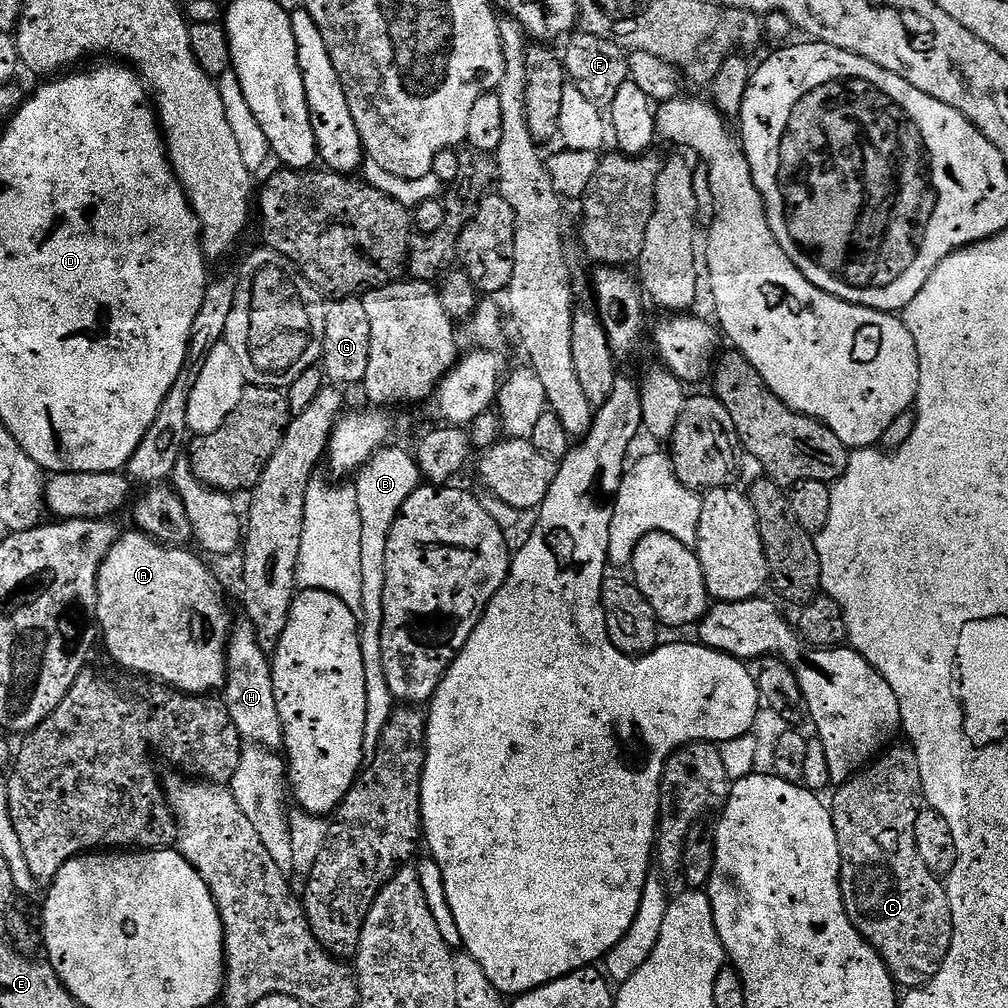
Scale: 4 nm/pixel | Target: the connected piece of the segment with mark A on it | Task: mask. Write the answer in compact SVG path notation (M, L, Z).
M139 530L125 531L119 540L114 542L114 546L106 554L100 566L98 574L98 586L96 587L96 613L95 623L98 625L98 632L104 635L104 644L108 647L108 652L124 668L129 668L132 672L137 672L140 678L155 678L161 684L167 684L170 688L176 688L179 692L187 692L189 696L202 696L215 693L223 689L224 679L228 671L226 670L226 654L228 653L228 637L232 631L234 617L228 613L228 604L224 601L224 592L220 589L220 584L216 581L216 576L199 560L201 557L195 551L187 552L189 549L184 546L169 546L161 544L158 540L153 540L150 536L145 536Z

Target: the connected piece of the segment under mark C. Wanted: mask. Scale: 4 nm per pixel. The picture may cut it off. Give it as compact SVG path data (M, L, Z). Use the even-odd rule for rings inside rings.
M903 746L904 748L894 747L889 747L883 755L873 759L867 767L856 773L852 779L839 785L835 789L836 797L833 798L832 804L830 800L830 811L836 837L838 838L838 850L840 851L840 893L842 894L842 902L846 906L846 914L850 918L850 922L858 930L858 934L862 934L864 941L882 957L884 964L888 968L888 973L891 974L892 979L896 981L897 985L901 989L911 990L927 984L928 981L934 978L934 974L942 966L942 962L950 950L950 942L952 941L952 915L950 914L947 887L934 874L930 874L930 870L926 870L926 862L922 862L922 858L918 854L916 839L914 838L914 822L918 818L920 811L922 811L922 805L925 803L922 774L918 770L918 758L911 746Z

